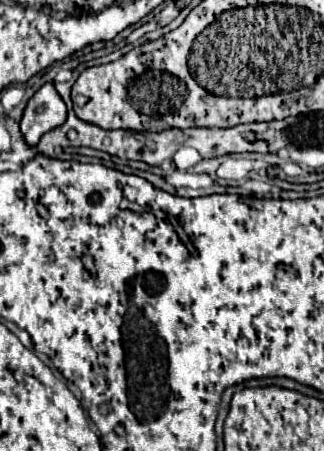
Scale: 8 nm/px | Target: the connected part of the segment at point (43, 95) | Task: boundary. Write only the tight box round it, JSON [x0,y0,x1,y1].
[21,84,67,144]

